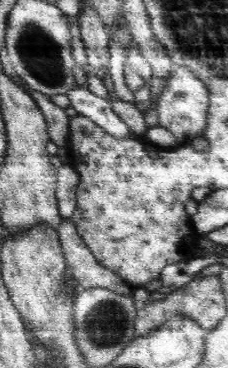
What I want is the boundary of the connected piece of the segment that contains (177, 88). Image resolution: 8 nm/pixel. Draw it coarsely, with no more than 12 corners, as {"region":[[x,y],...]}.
{"region":[[174,67],[157,103],[158,122],[186,144],[203,135],[210,92]]}

